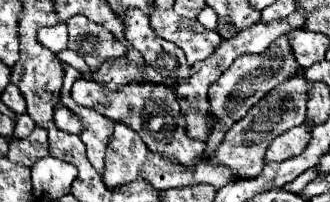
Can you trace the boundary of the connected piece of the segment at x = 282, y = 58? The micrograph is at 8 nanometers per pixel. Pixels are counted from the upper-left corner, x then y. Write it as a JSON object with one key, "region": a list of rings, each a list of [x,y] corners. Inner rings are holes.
{"region":[[[280,35],[276,41],[272,41],[272,47],[268,47],[264,53],[240,55],[234,61],[234,65],[230,65],[230,69],[208,91],[208,95],[212,97],[212,115],[216,117],[216,121],[220,121],[220,129],[216,129],[216,133],[212,133],[212,141],[208,141],[208,149],[204,151],[204,159],[212,157],[212,153],[216,151],[218,143],[222,141],[222,137],[230,125],[240,121],[248,113],[248,109],[252,105],[256,105],[260,101],[260,97],[264,97],[264,93],[268,93],[276,85],[292,79],[298,73],[298,69],[300,67],[294,61],[294,51],[290,47],[288,35]]]}

